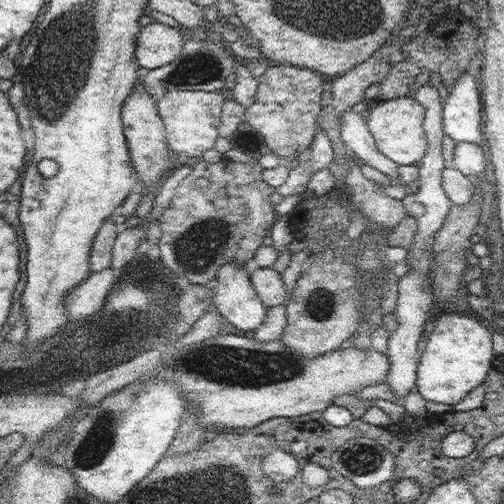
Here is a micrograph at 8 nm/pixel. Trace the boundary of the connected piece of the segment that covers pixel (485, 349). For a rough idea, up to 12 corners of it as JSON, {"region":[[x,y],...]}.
{"region":[[440,315],[419,355],[424,400],[455,405],[487,380],[493,340]]}

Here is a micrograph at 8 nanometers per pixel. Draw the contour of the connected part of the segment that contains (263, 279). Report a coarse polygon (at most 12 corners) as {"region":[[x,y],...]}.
{"region":[[259,267],[251,282],[266,308],[288,302],[279,272]]}

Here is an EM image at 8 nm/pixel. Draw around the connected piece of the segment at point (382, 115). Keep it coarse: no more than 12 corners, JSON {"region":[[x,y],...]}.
{"region":[[407,97],[370,108],[378,151],[418,164],[428,144],[424,109]]}

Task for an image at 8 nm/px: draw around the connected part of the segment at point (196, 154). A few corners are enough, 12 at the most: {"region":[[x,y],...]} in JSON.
{"region":[[166,92],[156,102],[173,156],[216,145],[225,92]]}

